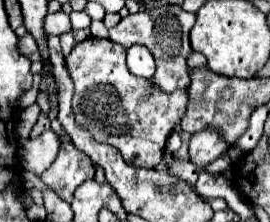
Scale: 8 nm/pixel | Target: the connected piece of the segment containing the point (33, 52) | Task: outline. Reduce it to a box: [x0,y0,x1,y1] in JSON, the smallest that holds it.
[19,34,41,60]

